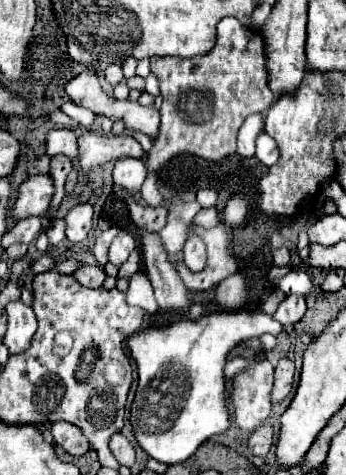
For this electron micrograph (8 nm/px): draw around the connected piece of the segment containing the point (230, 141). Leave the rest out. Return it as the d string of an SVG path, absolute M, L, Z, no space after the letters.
M226 17L218 23L218 39L216 47L198 57L152 57L150 71L160 81L160 95L162 95L162 125L160 135L154 141L152 151L146 159L146 171L158 171L166 161L176 155L192 153L206 161L220 161L236 153L236 135L244 119L252 113L264 113L274 103L274 93L268 87L268 73L266 73L266 59L264 59L264 41L260 33L242 27L242 23L234 17Z

